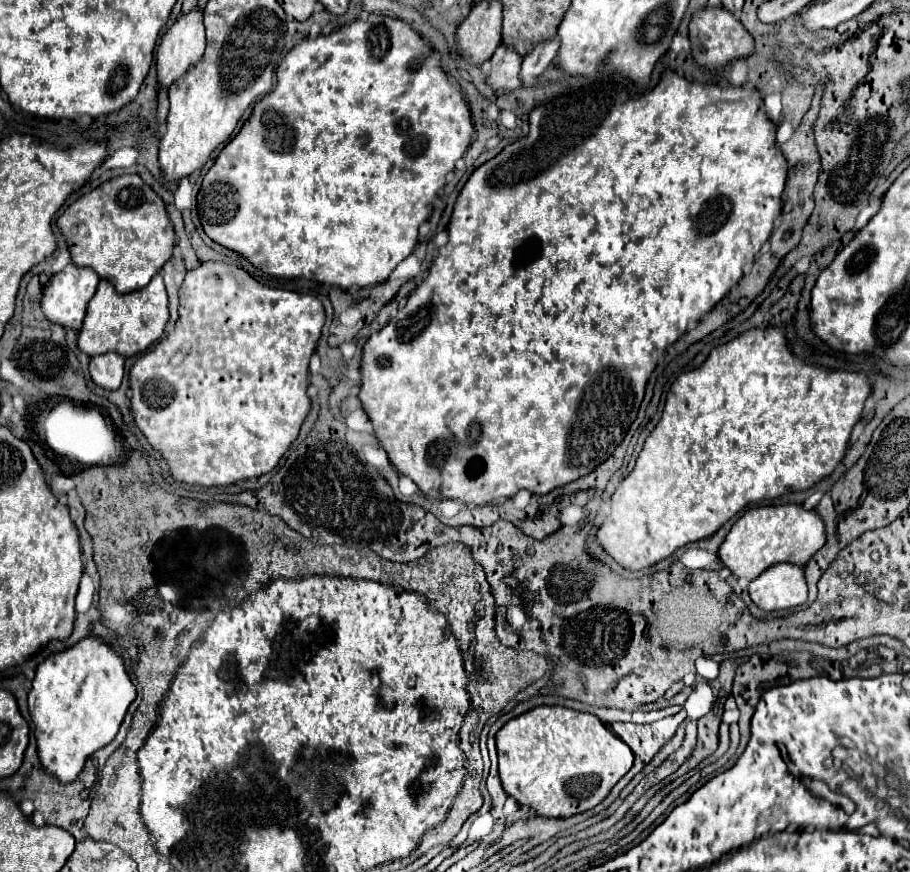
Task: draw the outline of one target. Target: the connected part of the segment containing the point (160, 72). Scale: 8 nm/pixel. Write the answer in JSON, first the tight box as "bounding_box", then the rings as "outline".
{"bounding_box":[157,12,205,88],"outline":[[[203,12],[183,14],[161,38],[157,50],[157,86],[169,88],[189,72],[203,56],[205,26]]]}

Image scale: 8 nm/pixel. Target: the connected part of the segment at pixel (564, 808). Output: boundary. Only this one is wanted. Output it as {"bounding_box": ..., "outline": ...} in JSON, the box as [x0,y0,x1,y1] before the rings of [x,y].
{"bounding_box":[497,706,633,818],"outline":[[[539,706],[497,732],[499,778],[517,804],[545,818],[569,818],[595,808],[633,766],[631,748],[593,714]]]}

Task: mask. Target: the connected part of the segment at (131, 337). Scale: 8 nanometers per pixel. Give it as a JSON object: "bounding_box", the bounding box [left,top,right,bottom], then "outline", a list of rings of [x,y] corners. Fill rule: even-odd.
{"bounding_box":[77,274,169,356],"outline":[[[155,274],[145,288],[129,294],[117,294],[111,288],[111,282],[101,280],[95,296],[87,306],[87,316],[79,330],[77,346],[87,356],[99,356],[105,352],[115,352],[119,356],[133,356],[145,352],[153,342],[157,342],[163,336],[167,320],[169,320],[167,292],[161,274]]]}

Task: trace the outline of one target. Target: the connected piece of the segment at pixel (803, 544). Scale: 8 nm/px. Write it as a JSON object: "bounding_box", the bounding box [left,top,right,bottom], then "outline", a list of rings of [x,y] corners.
{"bounding_box":[717,504,825,578],"outline":[[[799,504],[783,506],[759,506],[747,510],[729,530],[725,542],[721,544],[717,556],[731,570],[735,578],[757,578],[763,570],[773,564],[789,562],[795,566],[805,566],[809,558],[825,544],[825,524],[815,512],[805,510]]]}

